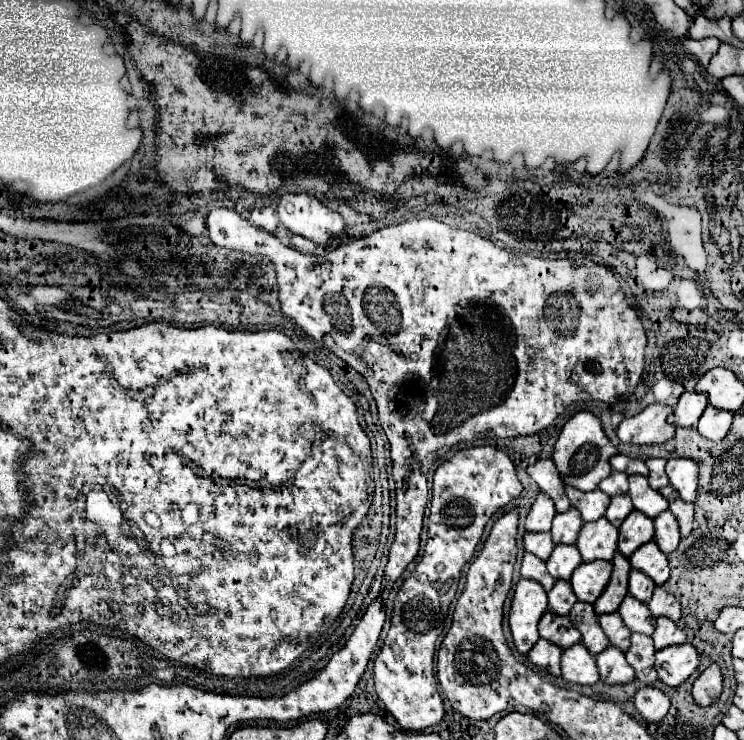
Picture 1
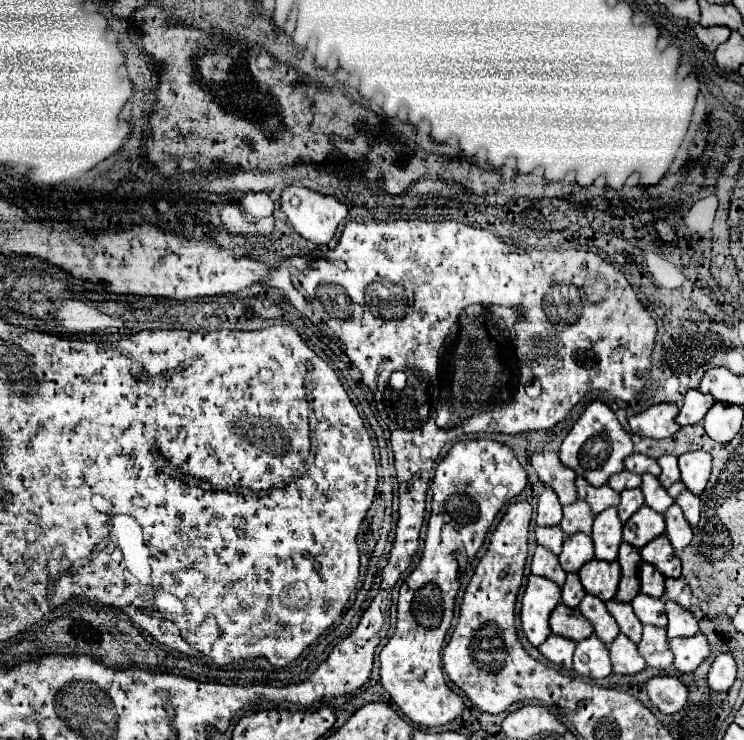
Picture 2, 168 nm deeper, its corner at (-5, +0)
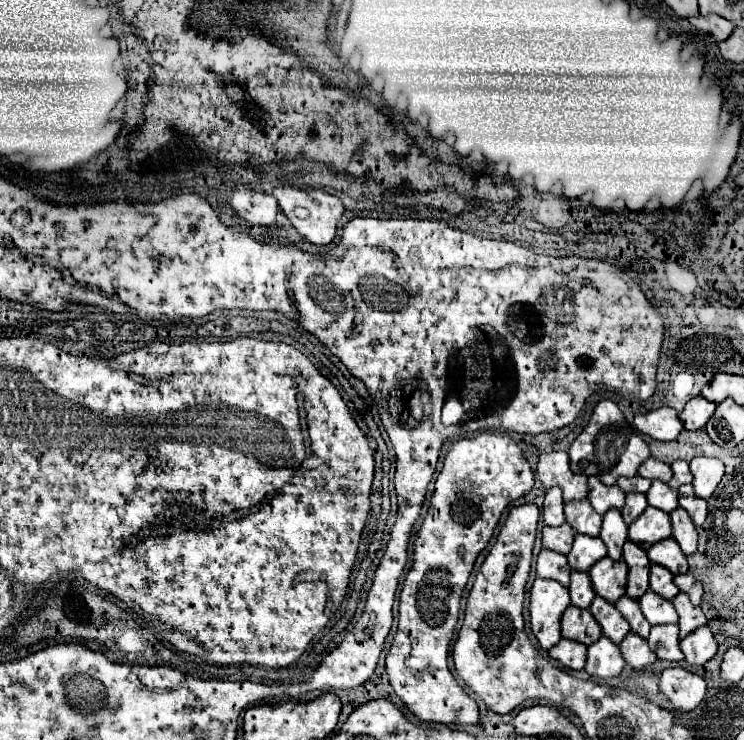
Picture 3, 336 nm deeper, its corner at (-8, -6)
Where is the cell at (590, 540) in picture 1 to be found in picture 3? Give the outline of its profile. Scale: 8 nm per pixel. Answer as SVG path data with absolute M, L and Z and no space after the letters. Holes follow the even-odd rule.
M611 508L603 516L603 528L601 528L599 538L607 546L607 556L613 560L621 560L623 544L627 540L627 524L623 522L619 508Z

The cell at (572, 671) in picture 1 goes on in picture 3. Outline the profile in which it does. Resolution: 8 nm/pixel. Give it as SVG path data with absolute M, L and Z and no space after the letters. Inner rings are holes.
M601 636L595 644L589 646L587 652L587 664L585 672L597 678L613 678L619 676L625 666L625 660L621 656L621 650L617 644L613 644L607 636Z

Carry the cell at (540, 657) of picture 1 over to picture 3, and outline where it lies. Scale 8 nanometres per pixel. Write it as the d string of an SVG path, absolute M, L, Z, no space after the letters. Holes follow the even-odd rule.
M563 638L549 650L549 654L551 654L551 658L559 660L563 666L567 666L571 670L583 670L585 660L587 660L587 646L575 642L575 640Z

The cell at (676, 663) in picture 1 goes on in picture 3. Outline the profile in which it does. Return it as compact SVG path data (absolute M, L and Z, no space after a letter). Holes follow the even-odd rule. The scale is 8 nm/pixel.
M701 626L681 640L681 650L685 654L687 664L703 666L717 654L717 640L713 638L709 626Z

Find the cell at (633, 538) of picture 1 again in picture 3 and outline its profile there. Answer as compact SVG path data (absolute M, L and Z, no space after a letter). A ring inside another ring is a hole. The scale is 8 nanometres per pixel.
M647 506L647 510L629 526L629 540L643 548L651 548L655 542L671 536L671 520L669 514Z

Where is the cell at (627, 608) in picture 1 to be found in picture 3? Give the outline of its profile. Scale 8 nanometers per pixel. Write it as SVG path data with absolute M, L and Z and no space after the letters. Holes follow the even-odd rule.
M647 590L647 594L643 594L639 598L639 606L641 606L641 610L651 626L677 622L677 612L675 612L673 604L665 598L661 598L659 594L655 594L653 590Z

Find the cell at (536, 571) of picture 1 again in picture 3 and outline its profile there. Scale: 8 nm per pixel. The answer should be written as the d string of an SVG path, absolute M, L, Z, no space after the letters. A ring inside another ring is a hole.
M543 548L537 556L537 576L539 578L551 578L561 582L563 586L569 586L569 564L567 564L567 556L547 550Z

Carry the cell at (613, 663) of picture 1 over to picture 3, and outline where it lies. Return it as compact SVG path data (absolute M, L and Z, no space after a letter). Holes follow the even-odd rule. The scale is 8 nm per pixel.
M629 632L625 636L625 640L621 642L621 654L623 654L625 662L633 668L643 668L643 666L649 666L657 660L657 654L649 648L647 640L643 640L635 632Z

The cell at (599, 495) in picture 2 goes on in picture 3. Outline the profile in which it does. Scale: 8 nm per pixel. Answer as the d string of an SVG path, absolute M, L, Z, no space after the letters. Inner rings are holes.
M591 476L589 478L589 496L591 506L595 508L597 514L605 514L609 508L623 508L625 506L625 492L613 484L605 486L599 478Z

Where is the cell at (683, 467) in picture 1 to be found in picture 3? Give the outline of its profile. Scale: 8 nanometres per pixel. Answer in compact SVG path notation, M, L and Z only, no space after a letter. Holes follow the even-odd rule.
M697 456L689 462L691 472L693 472L693 488L699 498L709 498L715 488L719 486L725 466L717 458L707 458L707 456Z

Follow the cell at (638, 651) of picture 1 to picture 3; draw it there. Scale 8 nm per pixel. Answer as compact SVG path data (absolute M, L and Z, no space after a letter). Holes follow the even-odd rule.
M677 624L653 626L647 642L649 642L651 650L655 650L655 654L661 660L681 662L685 658L681 648L679 648L679 626Z

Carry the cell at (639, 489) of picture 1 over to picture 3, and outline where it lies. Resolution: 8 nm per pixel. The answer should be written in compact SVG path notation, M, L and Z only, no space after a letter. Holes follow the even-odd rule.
M655 480L651 484L651 490L647 492L647 502L663 512L673 512L679 506L679 492L671 490L661 480Z

